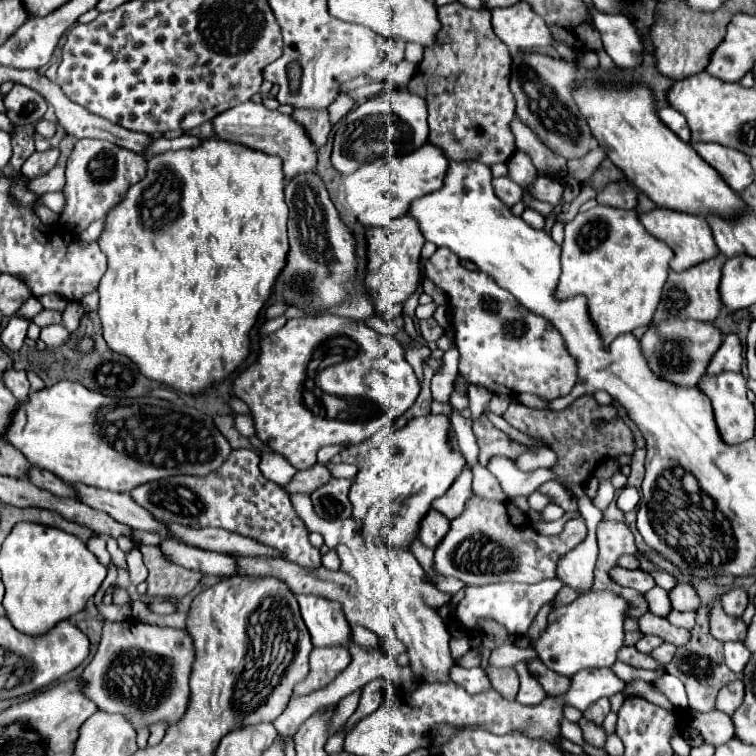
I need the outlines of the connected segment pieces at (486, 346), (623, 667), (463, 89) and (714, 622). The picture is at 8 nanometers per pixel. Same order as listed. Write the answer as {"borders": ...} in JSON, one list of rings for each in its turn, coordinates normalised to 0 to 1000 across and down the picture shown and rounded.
{"borders":[[[[579,329],[563,345],[563,366],[577,374],[593,393],[598,406],[601,454],[608,464],[608,496],[627,509],[638,509],[653,522],[688,522],[704,520],[720,530],[751,522],[762,507],[762,478],[749,464],[741,440],[714,417],[690,406],[672,385],[661,382],[651,366],[638,358],[619,358],[595,329]]],[[[815,874],[815,877],[810,880],[810,885],[812,885],[812,890],[815,890],[823,901],[828,901],[828,903],[841,901],[841,898],[852,898],[856,902],[862,902],[881,889],[880,884],[868,888],[841,885],[841,882],[828,880],[828,877],[823,877],[823,874]]],[[[608,1],[579,9],[579,25],[585,30],[582,57],[561,65],[561,78],[550,91],[550,99],[540,110],[540,120],[556,126],[566,136],[566,187],[587,200],[598,213],[630,210],[643,218],[672,213],[683,200],[675,160],[680,155],[680,126],[675,123],[672,104],[677,94],[672,62],[651,41],[651,17],[646,12],[622,12]]],[[[952,795],[944,798],[942,813],[939,813],[939,837],[950,848],[981,848],[987,843],[987,827],[979,816],[963,816],[952,800]]]]}

